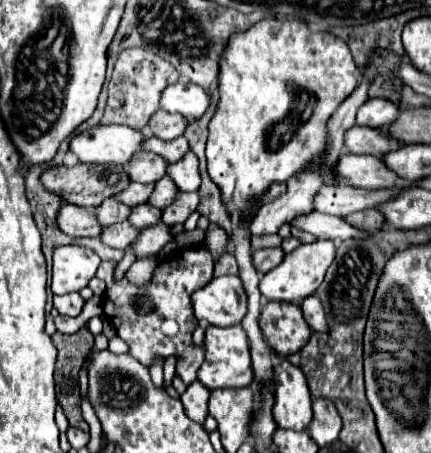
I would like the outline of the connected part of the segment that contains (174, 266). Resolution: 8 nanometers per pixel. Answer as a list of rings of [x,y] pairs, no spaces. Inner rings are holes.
[[[182,249],[176,255],[160,261],[152,275],[152,283],[146,289],[130,285],[126,279],[120,283],[112,281],[112,263],[102,263],[96,277],[106,281],[104,313],[116,325],[116,333],[128,343],[130,355],[136,357],[142,365],[150,365],[154,355],[160,357],[178,357],[180,373],[194,373],[202,365],[202,351],[194,351],[192,333],[198,327],[198,319],[192,309],[192,293],[212,281],[214,261],[204,253],[204,249]],[[174,319],[178,323],[176,335],[164,335],[162,323]]]

